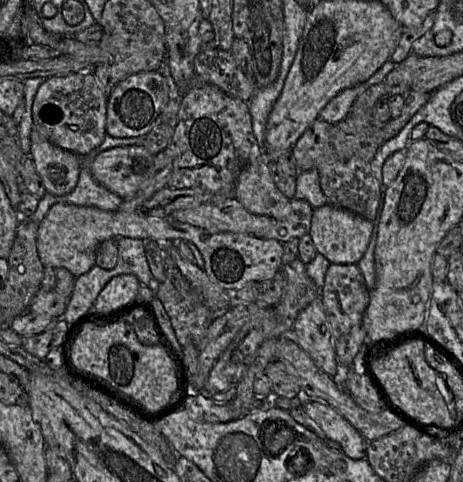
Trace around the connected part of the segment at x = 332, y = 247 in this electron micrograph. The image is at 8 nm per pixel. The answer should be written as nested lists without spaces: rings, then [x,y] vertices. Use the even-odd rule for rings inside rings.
[[[326,204],[314,210],[308,234],[311,236],[317,252],[326,257],[330,263],[358,264],[366,253],[374,231],[375,222],[347,209]]]

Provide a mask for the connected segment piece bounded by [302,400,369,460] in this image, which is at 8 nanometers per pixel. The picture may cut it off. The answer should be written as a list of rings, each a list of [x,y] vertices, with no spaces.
[[[304,400],[302,408],[324,432],[326,438],[336,441],[341,446],[341,451],[354,460],[366,459],[368,441],[353,427],[337,410],[326,402],[320,400]]]

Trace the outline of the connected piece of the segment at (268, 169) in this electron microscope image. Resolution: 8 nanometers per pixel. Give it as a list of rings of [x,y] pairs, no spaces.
[[[263,151],[263,157],[256,162],[247,166],[239,175],[236,186],[234,188],[234,197],[251,213],[256,215],[265,215],[273,218],[274,220],[283,220],[292,214],[292,206],[290,198],[286,197],[274,183],[274,176],[272,171],[272,162],[267,159]]]

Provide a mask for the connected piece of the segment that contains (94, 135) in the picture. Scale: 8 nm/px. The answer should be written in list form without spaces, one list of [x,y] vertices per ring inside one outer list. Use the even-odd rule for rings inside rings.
[[[92,73],[51,76],[38,88],[32,117],[35,128],[45,140],[84,157],[99,147],[107,135],[107,97]]]

